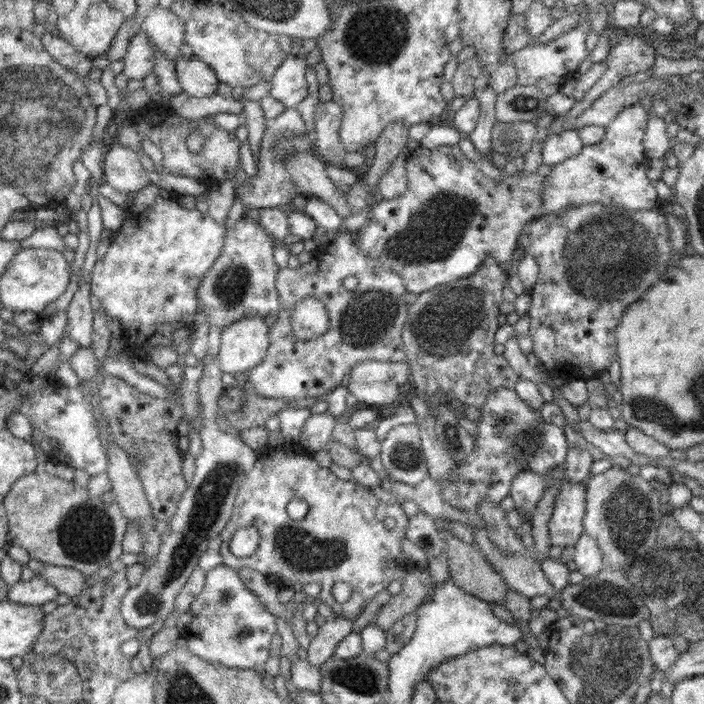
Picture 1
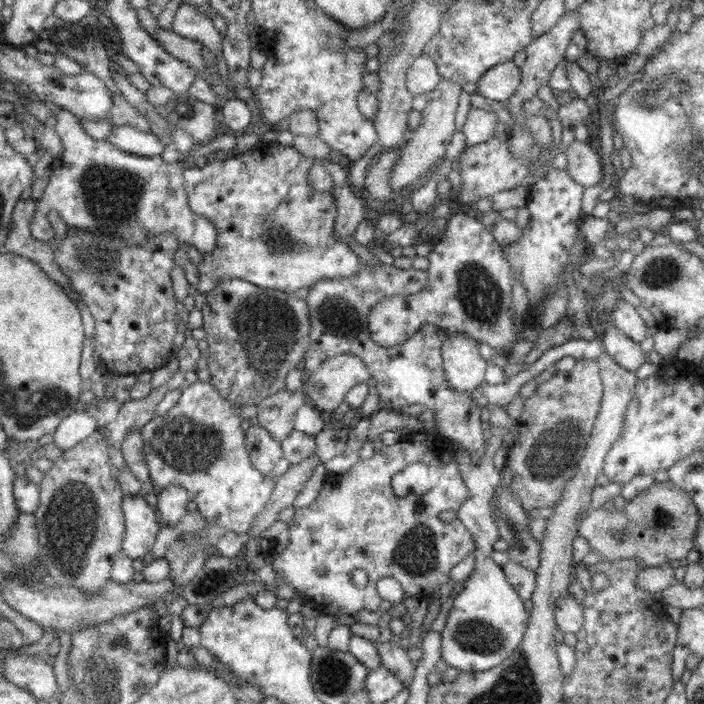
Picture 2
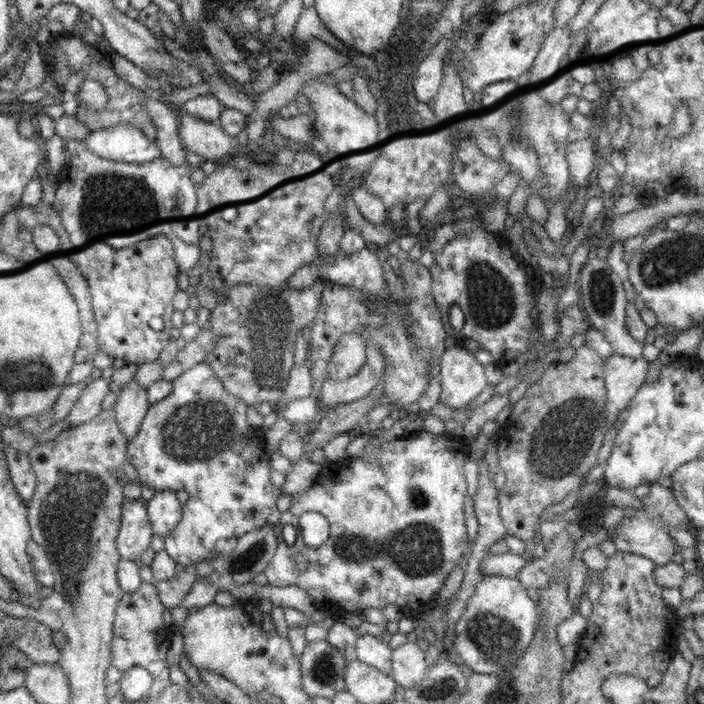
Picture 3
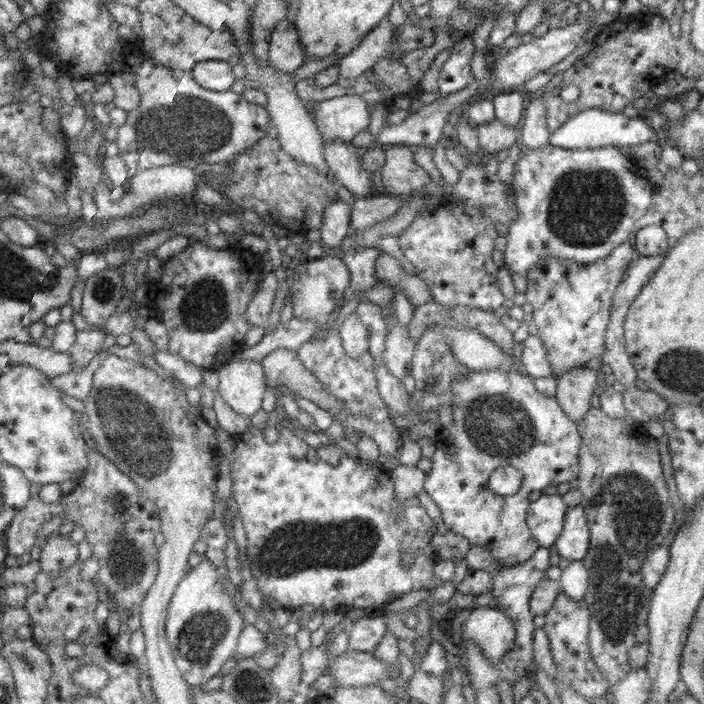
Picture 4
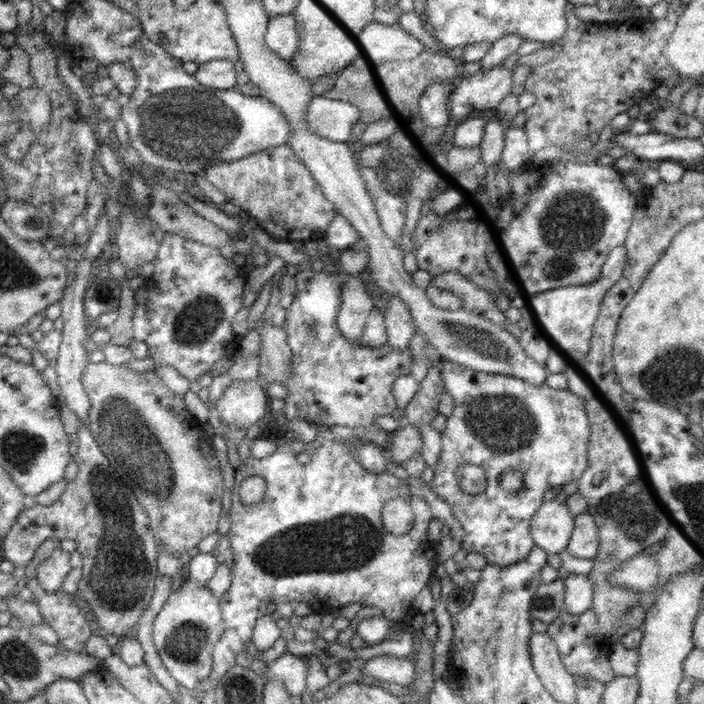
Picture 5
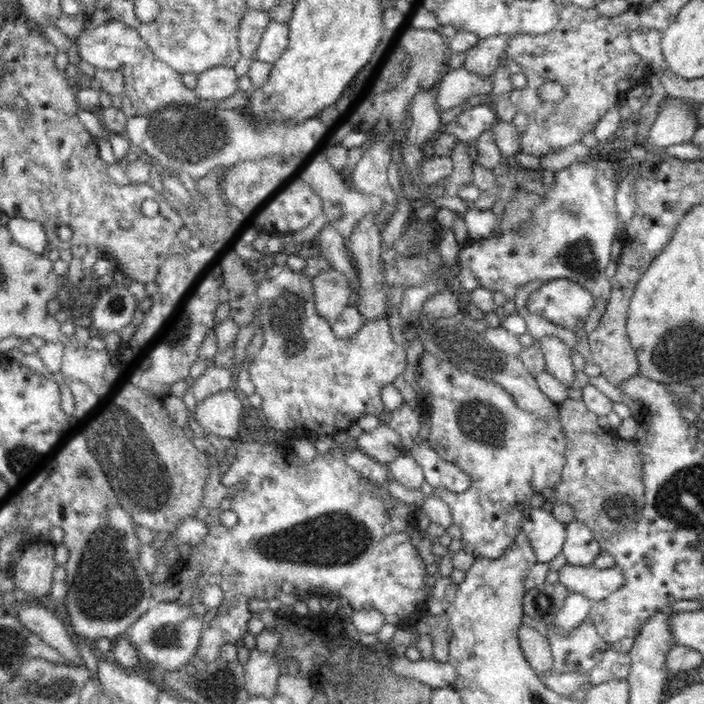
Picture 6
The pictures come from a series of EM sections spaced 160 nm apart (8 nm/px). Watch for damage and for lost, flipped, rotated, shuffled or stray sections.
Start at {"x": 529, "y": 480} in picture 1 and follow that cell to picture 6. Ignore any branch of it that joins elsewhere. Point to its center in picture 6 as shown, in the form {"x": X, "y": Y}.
{"x": 546, "y": 534}

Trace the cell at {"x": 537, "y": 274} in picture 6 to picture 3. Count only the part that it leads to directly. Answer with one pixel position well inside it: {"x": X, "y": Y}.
{"x": 131, "y": 217}

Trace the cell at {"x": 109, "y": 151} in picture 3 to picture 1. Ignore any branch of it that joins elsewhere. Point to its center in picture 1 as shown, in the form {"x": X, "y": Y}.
{"x": 558, "y": 148}

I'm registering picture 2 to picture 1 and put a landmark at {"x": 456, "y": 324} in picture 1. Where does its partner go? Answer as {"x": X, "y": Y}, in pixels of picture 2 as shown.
{"x": 247, "y": 324}

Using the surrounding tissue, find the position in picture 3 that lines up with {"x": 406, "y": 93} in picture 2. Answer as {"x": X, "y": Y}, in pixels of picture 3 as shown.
{"x": 410, "y": 106}

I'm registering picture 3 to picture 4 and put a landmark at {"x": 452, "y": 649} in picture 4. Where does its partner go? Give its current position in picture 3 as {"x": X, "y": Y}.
{"x": 254, "y": 652}

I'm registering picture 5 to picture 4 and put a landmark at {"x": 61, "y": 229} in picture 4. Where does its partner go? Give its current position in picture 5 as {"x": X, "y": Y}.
{"x": 68, "y": 221}

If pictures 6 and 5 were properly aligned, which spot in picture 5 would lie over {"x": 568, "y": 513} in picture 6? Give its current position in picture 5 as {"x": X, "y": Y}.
{"x": 580, "y": 508}

